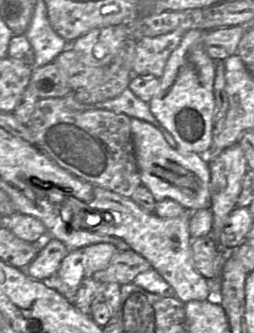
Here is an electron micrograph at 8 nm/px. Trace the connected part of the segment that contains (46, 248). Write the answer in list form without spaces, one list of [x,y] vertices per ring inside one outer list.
[[[47,236],[40,243],[40,250],[36,256],[24,268],[24,271],[29,278],[35,280],[44,280],[54,276],[68,252],[67,247],[60,240]]]

